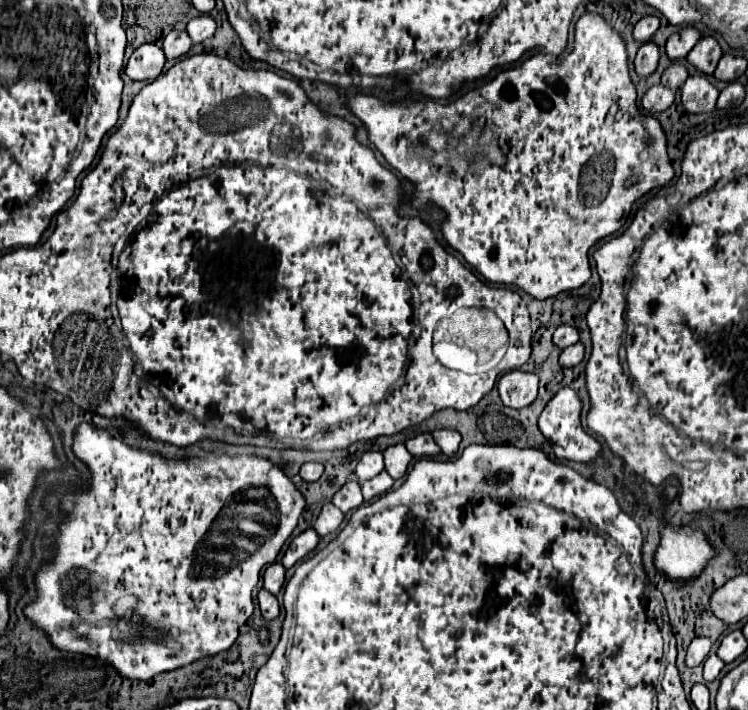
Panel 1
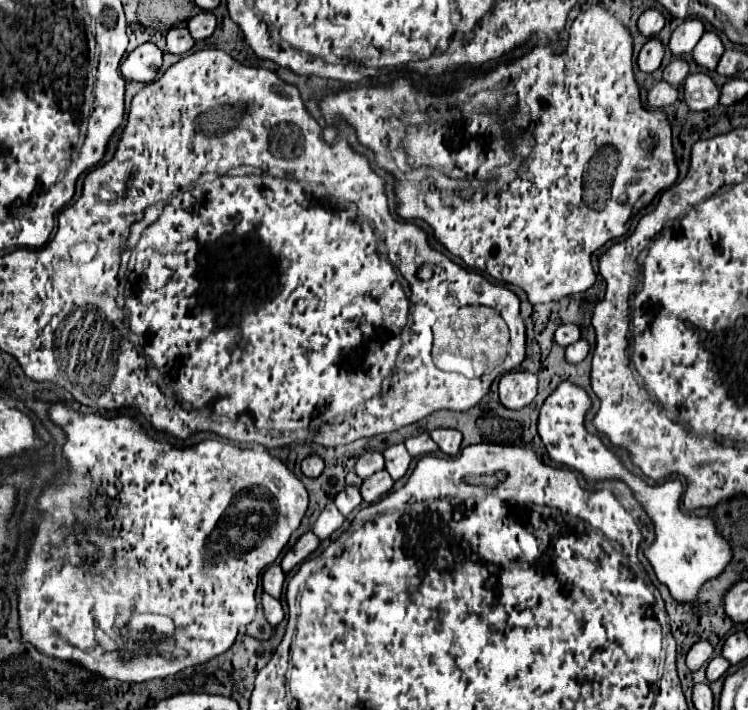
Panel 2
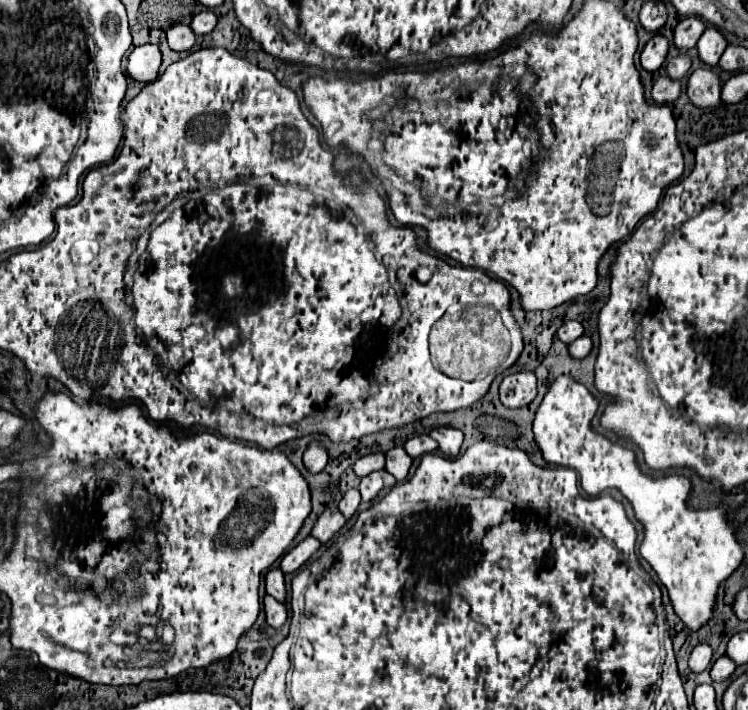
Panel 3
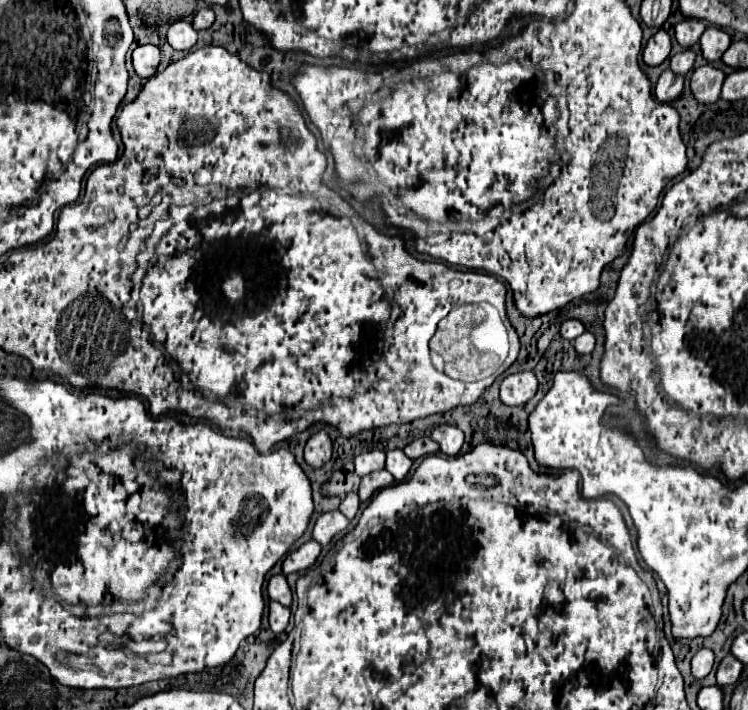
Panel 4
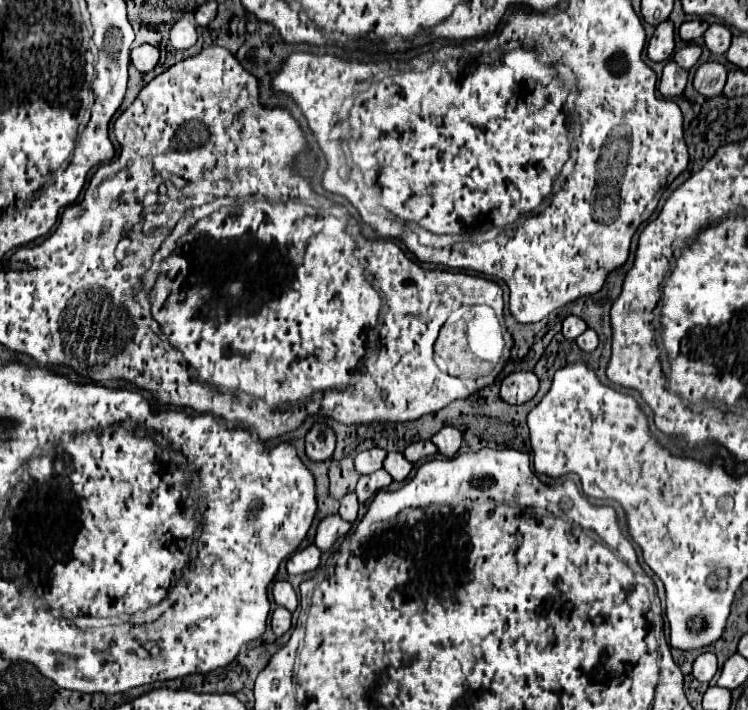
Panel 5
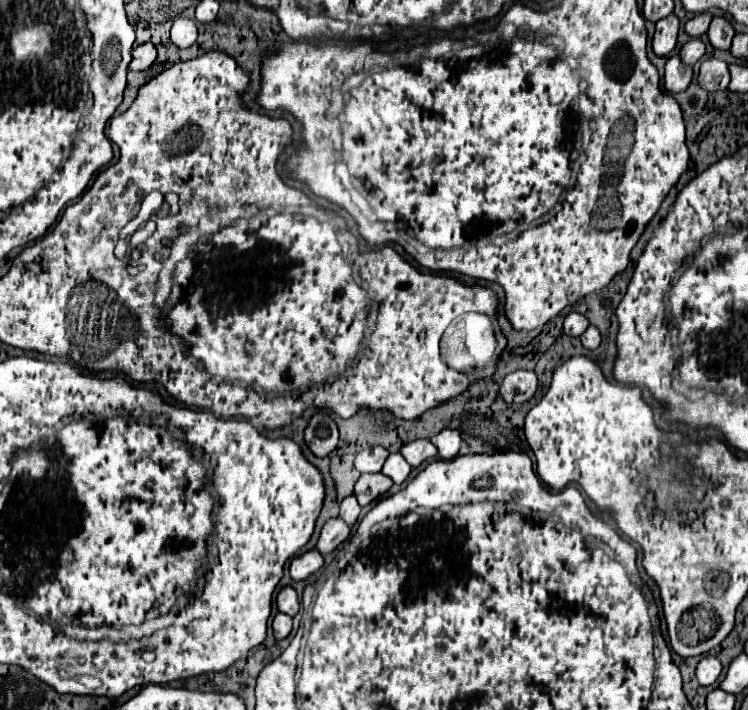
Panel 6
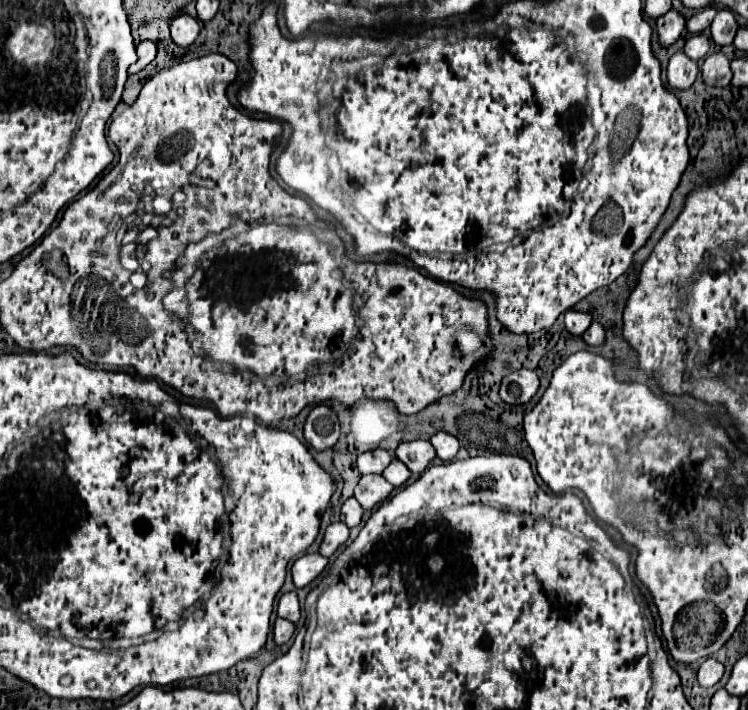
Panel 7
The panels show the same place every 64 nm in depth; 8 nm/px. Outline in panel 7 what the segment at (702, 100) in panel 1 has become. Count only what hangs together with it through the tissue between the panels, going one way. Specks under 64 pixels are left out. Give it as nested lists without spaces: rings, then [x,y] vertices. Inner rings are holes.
[[[712,54],[702,64],[702,80],[706,86],[728,86],[732,80],[730,60],[724,54]]]

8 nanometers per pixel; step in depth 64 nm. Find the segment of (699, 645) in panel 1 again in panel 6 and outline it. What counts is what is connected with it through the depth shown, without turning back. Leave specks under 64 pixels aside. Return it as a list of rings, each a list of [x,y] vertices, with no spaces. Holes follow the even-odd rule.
[[[712,654],[704,656],[704,658],[698,662],[698,666],[696,666],[696,678],[698,678],[698,682],[700,682],[702,686],[714,684],[716,678],[720,676],[720,672],[722,672],[722,664],[720,664],[720,660],[718,660],[716,656],[712,656]]]

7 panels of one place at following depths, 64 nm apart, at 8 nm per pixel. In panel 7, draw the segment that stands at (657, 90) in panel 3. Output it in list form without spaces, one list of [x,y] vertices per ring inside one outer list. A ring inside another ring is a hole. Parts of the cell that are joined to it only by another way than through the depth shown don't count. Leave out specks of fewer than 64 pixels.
[[[676,52],[668,62],[668,86],[674,90],[686,90],[698,76],[698,64],[684,52]]]

